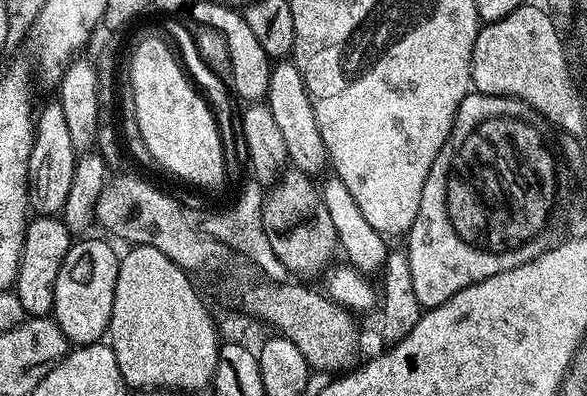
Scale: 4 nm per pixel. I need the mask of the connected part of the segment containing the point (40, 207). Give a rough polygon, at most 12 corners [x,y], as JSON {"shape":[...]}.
{"shape":[[57,102],[36,116],[28,204],[61,213],[76,150]]}

